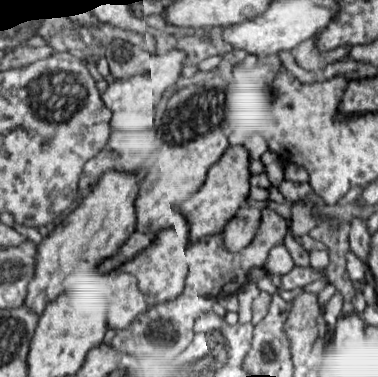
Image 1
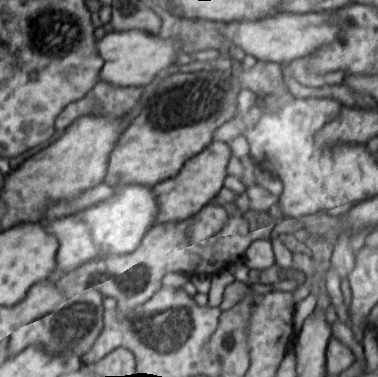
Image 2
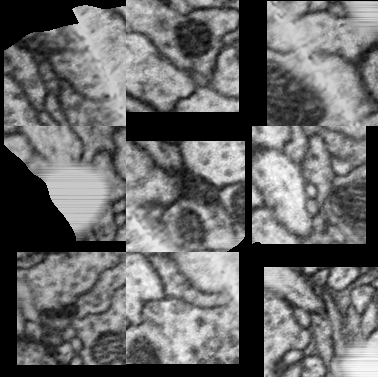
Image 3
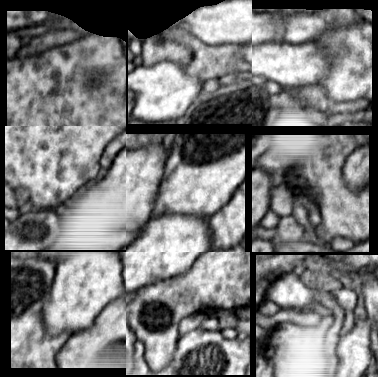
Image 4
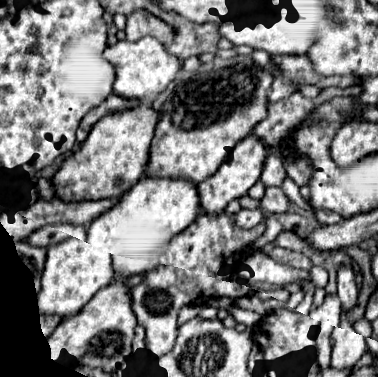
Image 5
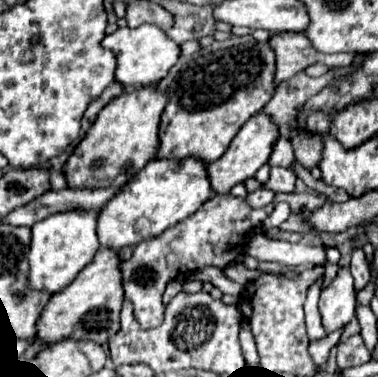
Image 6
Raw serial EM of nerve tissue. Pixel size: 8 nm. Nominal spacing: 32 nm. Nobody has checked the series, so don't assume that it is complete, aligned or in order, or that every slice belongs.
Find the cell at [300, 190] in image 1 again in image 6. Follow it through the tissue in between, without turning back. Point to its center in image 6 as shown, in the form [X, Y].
[284, 181]

